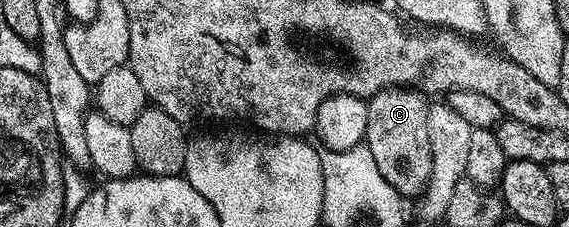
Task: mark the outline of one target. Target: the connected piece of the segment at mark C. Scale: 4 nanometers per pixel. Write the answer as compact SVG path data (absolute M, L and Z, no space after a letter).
M414 87L382 89L368 101L368 127L365 144L376 159L380 173L403 199L417 198L426 189L432 175L432 151L428 139L428 115L431 102L427 94Z

